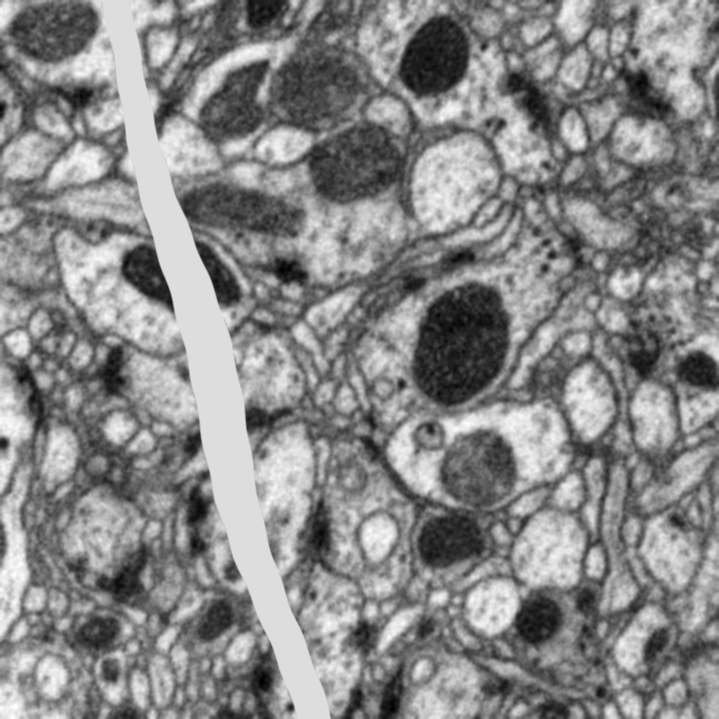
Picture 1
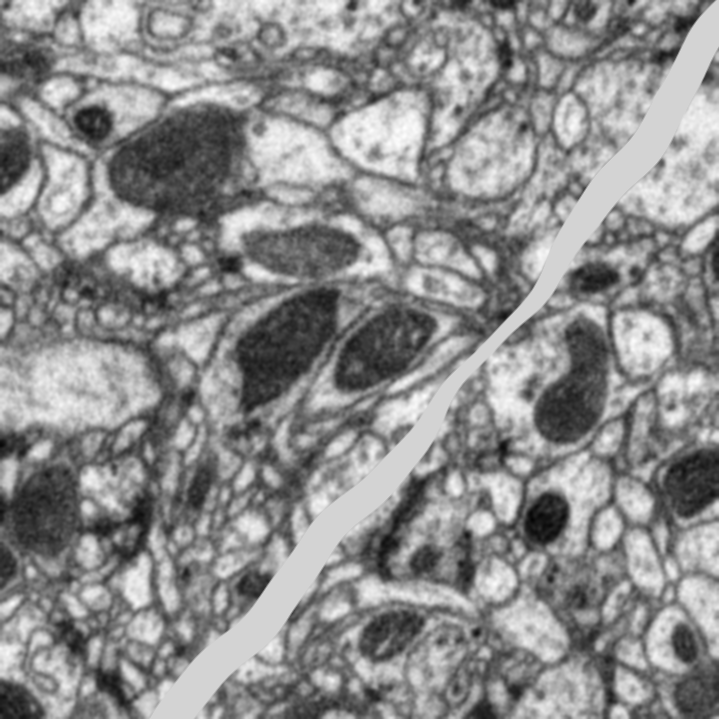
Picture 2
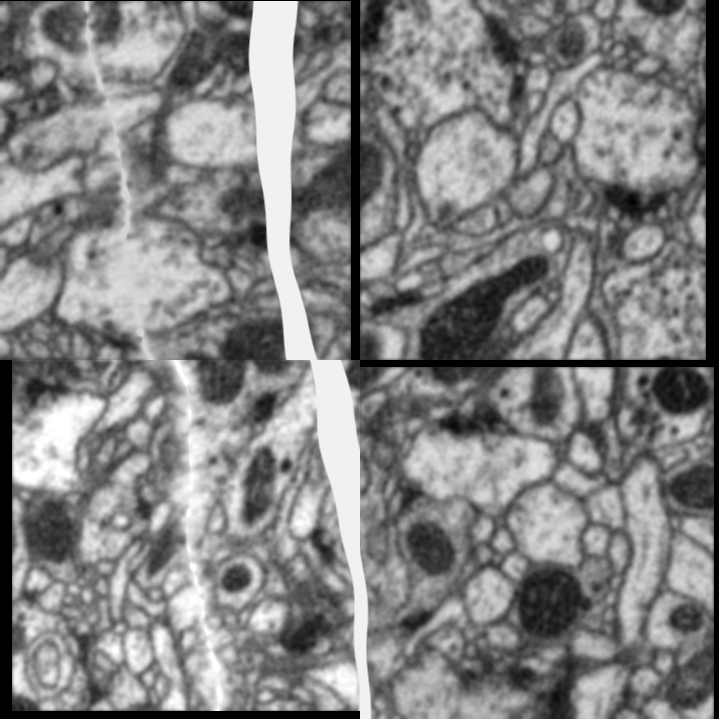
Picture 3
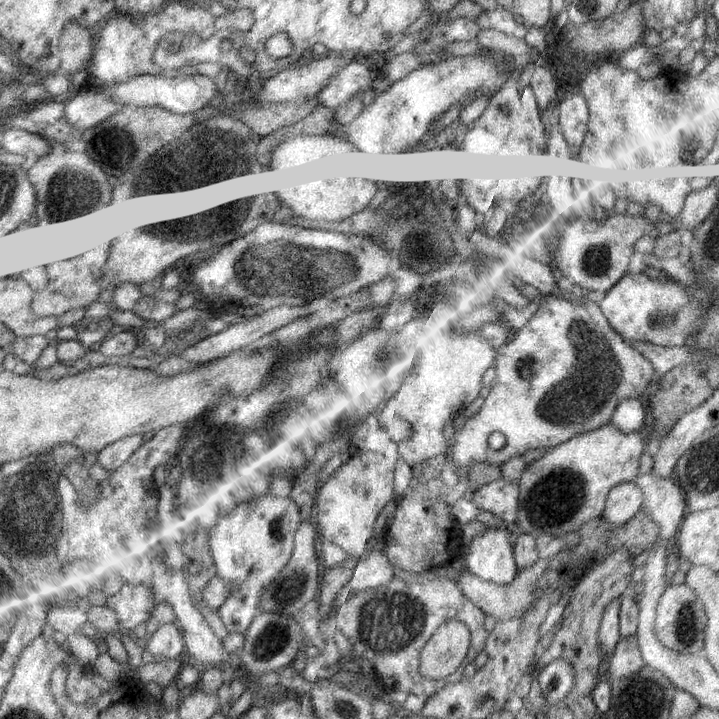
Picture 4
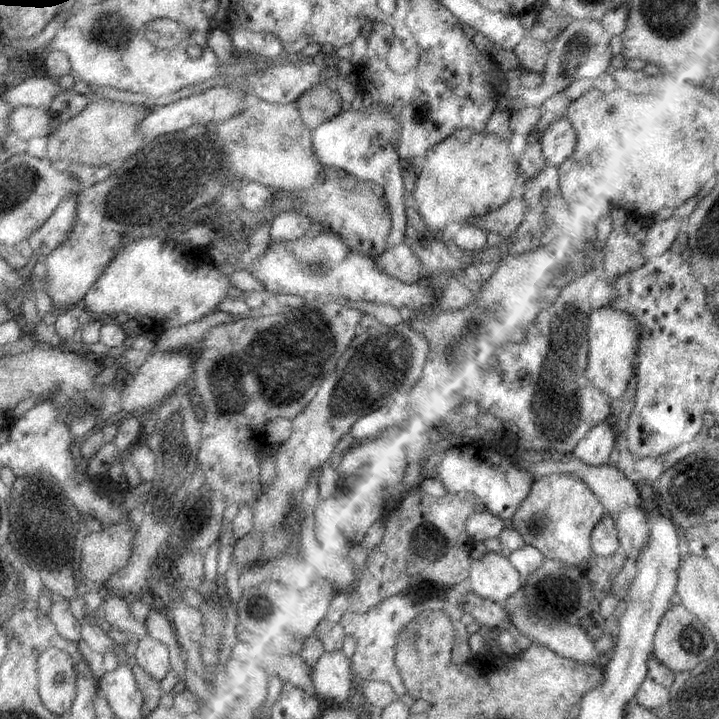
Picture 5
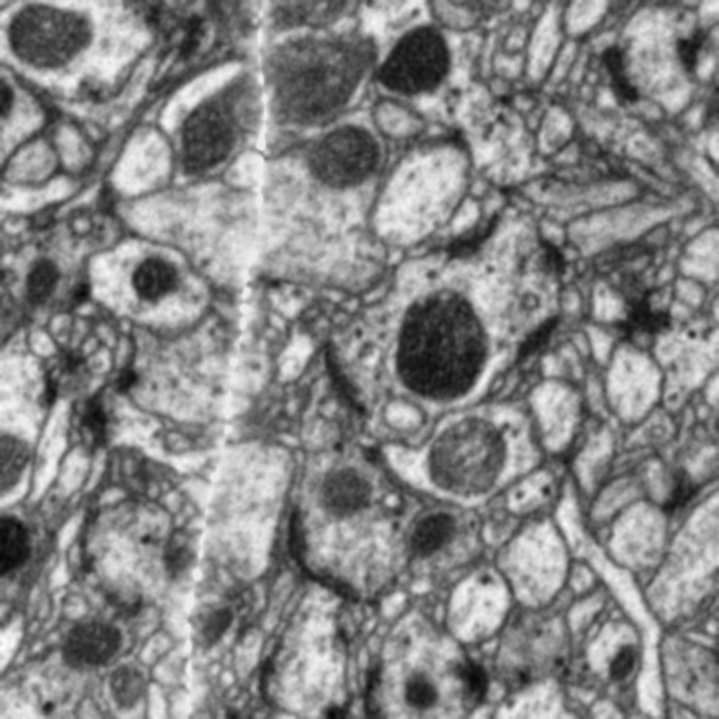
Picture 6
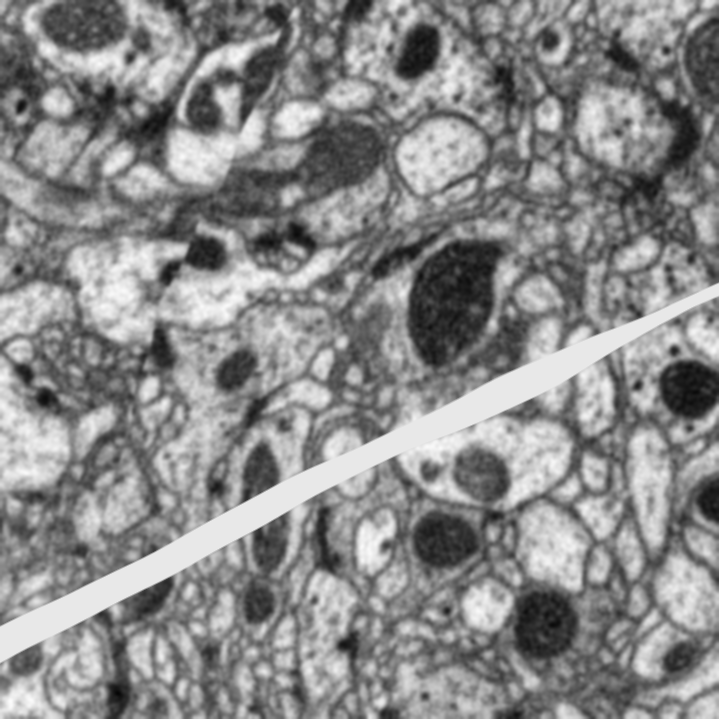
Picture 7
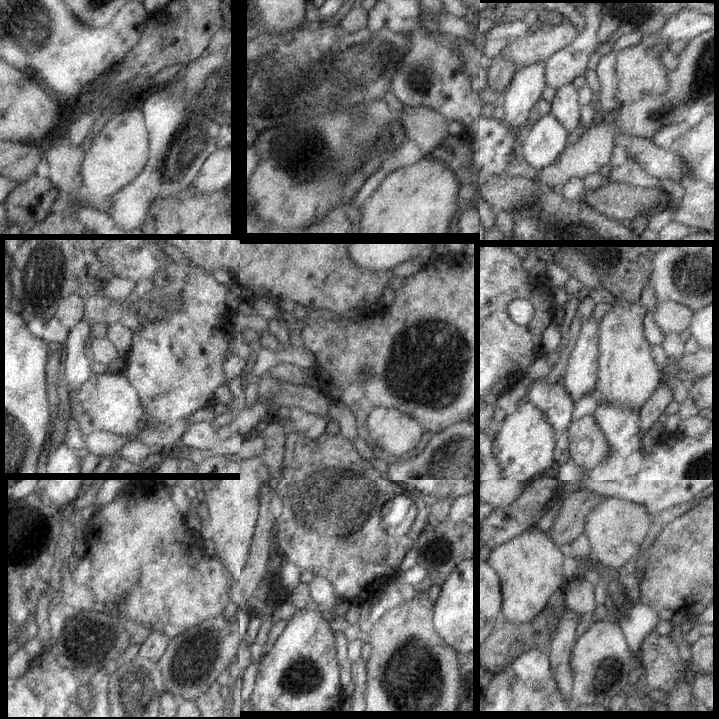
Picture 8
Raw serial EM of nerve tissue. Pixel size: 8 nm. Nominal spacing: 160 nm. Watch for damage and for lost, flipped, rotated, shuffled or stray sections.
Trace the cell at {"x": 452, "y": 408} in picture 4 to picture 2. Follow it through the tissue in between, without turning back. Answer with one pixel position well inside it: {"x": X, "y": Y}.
{"x": 416, "y": 409}

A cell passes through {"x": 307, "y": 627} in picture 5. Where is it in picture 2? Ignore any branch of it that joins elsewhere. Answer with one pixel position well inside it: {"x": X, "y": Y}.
{"x": 336, "y": 605}

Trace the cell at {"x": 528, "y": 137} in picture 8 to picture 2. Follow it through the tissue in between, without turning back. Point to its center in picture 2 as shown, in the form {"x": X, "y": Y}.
{"x": 569, "y": 122}

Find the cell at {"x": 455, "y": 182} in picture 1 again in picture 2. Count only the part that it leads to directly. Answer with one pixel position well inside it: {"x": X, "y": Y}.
{"x": 494, "y": 157}

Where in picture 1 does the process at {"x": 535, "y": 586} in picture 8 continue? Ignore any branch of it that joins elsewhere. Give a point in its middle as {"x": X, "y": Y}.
{"x": 548, "y": 554}

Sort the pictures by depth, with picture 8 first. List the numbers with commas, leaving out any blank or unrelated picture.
8, 6, 1, 7, 3, 5, 2, 4

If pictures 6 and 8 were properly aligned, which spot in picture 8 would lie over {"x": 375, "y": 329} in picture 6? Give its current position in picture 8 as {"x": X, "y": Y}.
{"x": 368, "y": 339}

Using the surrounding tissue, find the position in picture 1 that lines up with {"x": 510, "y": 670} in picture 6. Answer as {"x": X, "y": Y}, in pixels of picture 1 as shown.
{"x": 525, "y": 672}

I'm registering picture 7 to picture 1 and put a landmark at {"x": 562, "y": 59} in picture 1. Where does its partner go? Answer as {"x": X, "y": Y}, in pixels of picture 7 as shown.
{"x": 535, "y": 46}

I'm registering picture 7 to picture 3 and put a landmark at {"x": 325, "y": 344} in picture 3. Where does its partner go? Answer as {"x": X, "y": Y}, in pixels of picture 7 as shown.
{"x": 333, "y": 321}

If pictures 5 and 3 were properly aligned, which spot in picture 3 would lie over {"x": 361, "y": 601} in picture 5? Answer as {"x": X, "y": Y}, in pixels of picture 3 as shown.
{"x": 346, "y": 598}

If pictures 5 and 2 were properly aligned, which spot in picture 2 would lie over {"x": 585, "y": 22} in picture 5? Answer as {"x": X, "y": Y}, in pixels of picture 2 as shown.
{"x": 582, "y": 0}

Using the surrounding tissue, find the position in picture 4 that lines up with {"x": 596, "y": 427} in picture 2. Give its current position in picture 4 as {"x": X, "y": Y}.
{"x": 605, "y": 418}

